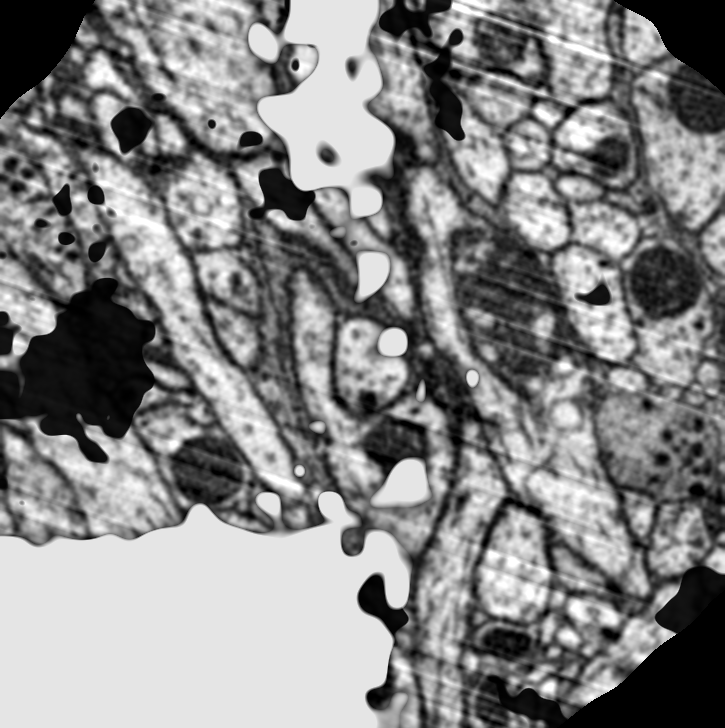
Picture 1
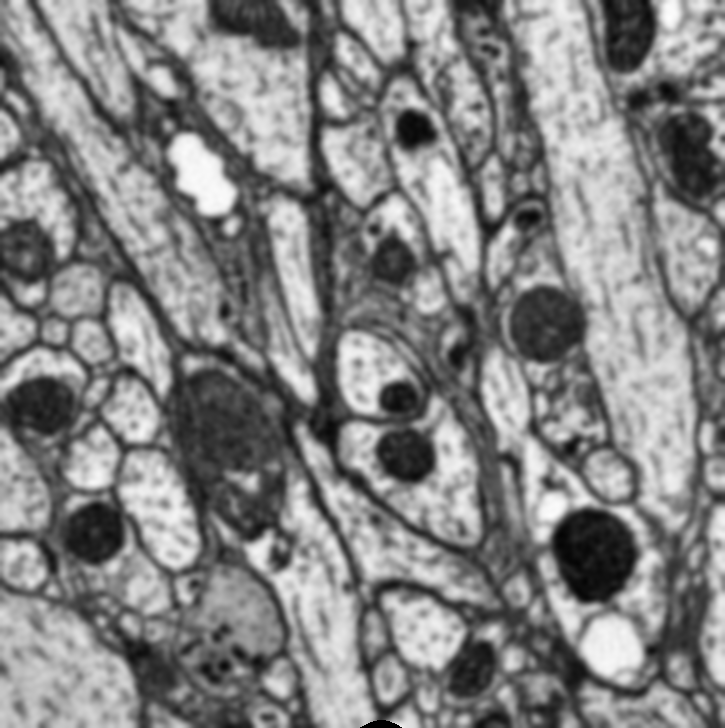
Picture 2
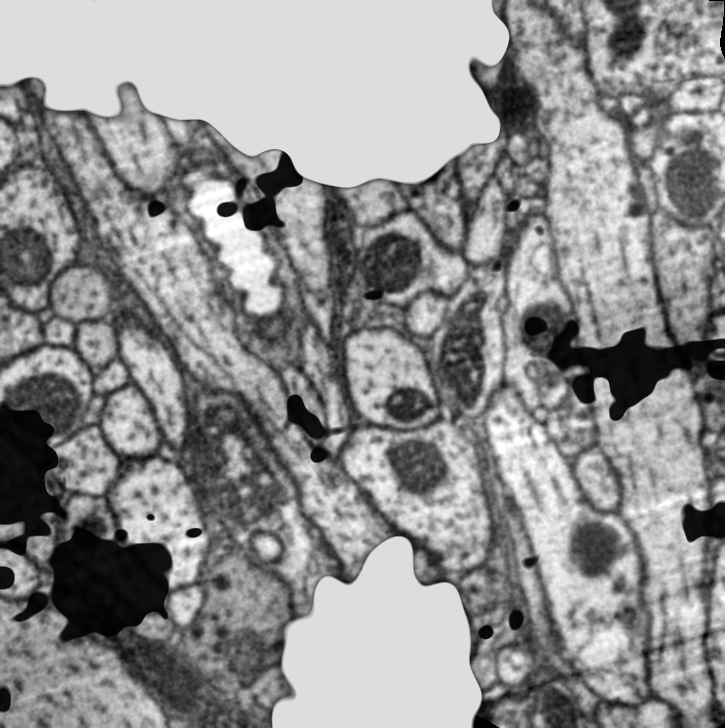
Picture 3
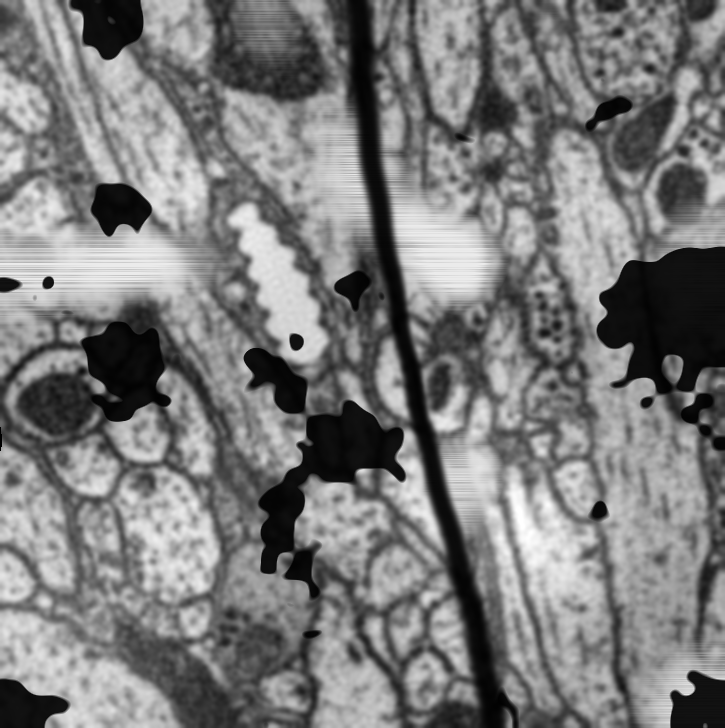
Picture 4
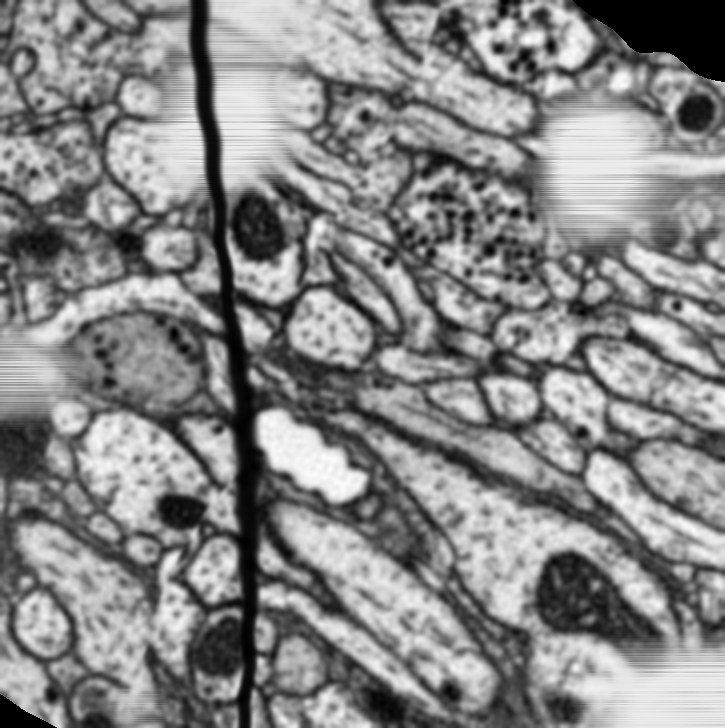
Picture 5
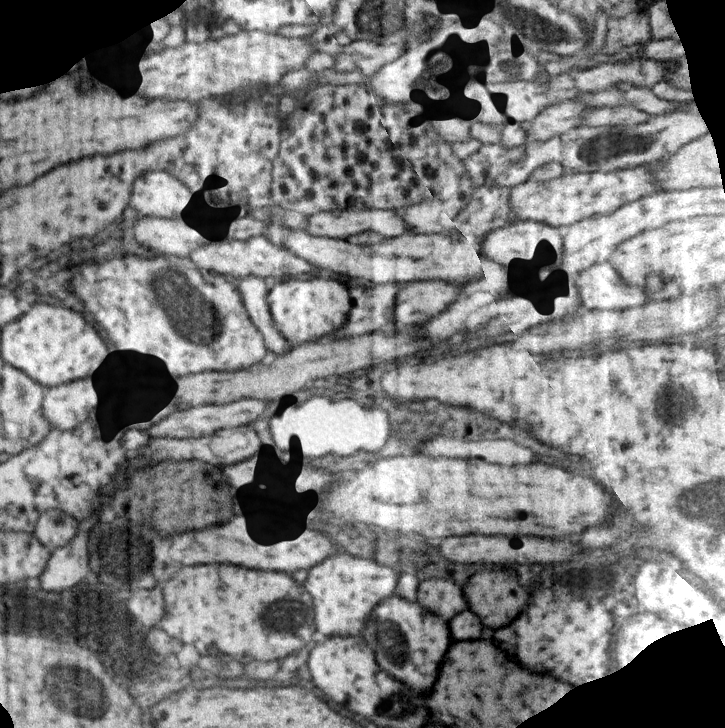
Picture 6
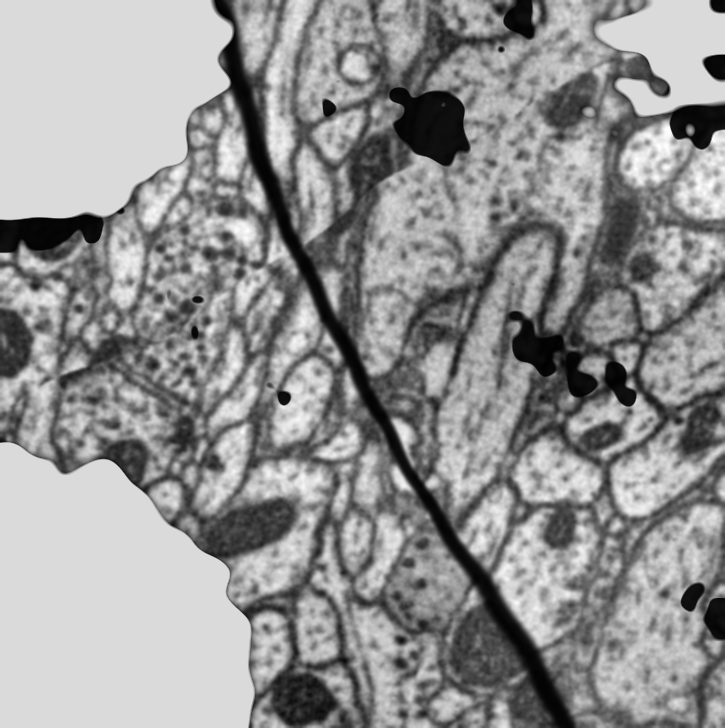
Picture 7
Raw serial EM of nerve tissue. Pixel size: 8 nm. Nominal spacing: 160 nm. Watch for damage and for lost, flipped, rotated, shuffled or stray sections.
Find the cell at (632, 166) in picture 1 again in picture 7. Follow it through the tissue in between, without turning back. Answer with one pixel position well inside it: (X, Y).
(600, 427)

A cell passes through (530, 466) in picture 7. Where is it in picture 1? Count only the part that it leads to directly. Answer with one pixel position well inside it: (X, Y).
(535, 210)

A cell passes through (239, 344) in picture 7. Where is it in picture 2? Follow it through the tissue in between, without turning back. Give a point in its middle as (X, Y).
(493, 174)

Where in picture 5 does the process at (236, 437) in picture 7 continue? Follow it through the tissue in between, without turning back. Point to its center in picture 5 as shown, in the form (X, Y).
(363, 290)

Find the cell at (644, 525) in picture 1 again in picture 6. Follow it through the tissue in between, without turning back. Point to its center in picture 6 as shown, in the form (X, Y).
(55, 528)

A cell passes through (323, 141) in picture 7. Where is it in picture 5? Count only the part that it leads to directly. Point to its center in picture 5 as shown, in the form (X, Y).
(673, 536)

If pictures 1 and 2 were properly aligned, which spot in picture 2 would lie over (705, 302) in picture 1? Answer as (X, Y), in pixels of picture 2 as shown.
(85, 576)

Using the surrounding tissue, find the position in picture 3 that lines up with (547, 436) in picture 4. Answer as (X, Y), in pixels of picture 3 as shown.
(559, 434)

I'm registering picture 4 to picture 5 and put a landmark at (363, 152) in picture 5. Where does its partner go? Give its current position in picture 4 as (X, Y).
(536, 424)

